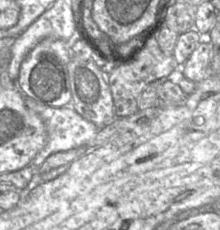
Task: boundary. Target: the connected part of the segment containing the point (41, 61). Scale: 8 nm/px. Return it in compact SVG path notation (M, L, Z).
M56 38L40 41L20 65L16 85L25 98L52 107L66 107L71 102L67 63L71 58L70 42Z

